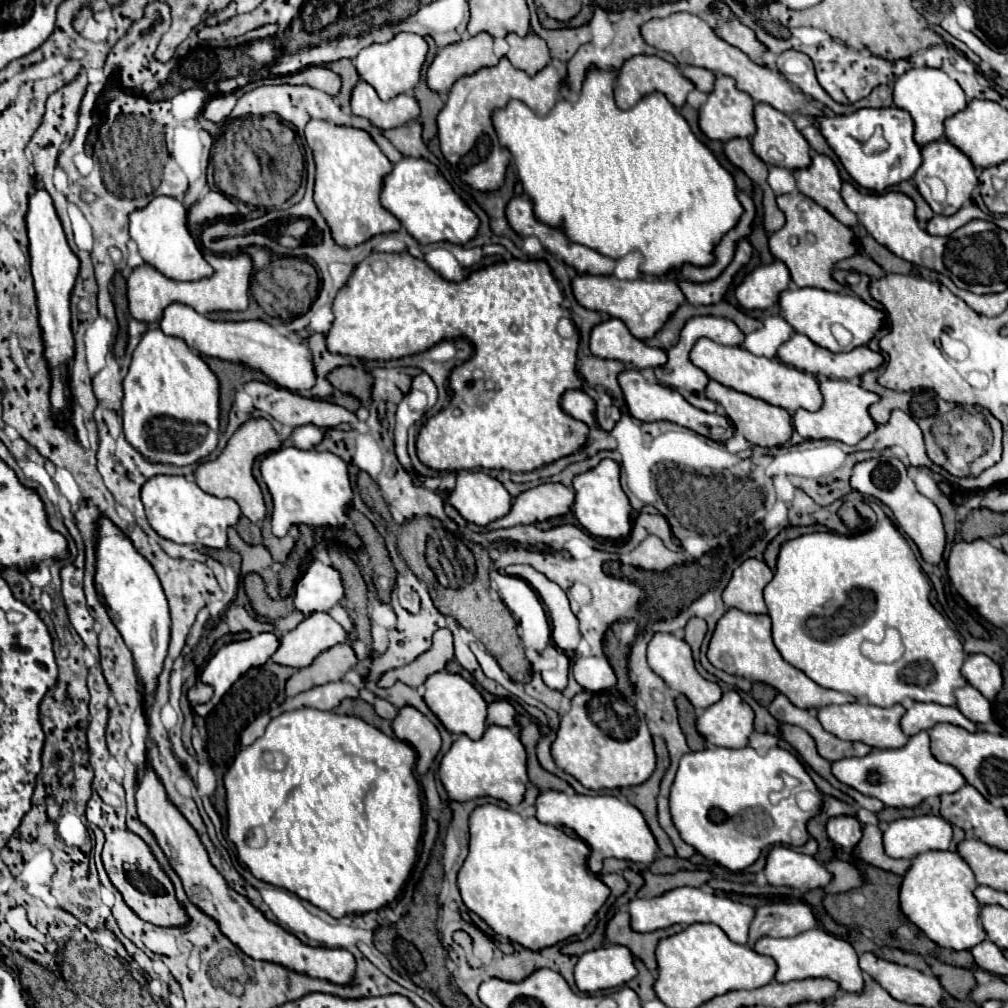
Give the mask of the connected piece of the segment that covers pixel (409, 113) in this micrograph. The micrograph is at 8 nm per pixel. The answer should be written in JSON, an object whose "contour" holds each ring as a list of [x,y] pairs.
{"contour":[[[359,80],[355,92],[351,96],[353,114],[369,118],[377,128],[387,130],[395,126],[403,126],[409,120],[419,116],[419,104],[411,94],[399,94],[389,102],[383,102],[371,84]]]}

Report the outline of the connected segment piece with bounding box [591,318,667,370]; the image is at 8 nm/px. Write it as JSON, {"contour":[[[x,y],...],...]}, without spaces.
{"contour":[[[607,318],[591,330],[591,352],[599,358],[615,358],[639,370],[663,366],[667,354],[635,338],[619,318]]]}

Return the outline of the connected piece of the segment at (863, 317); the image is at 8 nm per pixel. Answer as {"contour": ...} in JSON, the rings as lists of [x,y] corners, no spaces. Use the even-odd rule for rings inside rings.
{"contour":[[[791,286],[779,294],[777,308],[779,308],[779,316],[787,324],[791,324],[795,328],[795,332],[805,334],[809,340],[813,340],[815,344],[819,344],[831,352],[849,352],[855,346],[863,346],[881,328],[881,320],[885,316],[881,310],[871,308],[855,294],[837,294],[837,292],[827,292],[827,290],[819,290],[819,288],[797,288],[797,286]],[[833,324],[841,324],[843,328],[847,328],[853,334],[849,346],[837,344],[837,340],[829,332]]]}

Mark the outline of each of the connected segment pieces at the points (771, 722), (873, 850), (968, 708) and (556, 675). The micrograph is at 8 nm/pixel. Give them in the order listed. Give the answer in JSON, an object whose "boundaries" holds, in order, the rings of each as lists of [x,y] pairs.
{"boundaries":[[[[745,696],[745,700],[747,700],[747,702],[753,706],[753,710],[755,710],[755,730],[757,730],[757,732],[775,734],[777,728],[779,728],[779,722],[767,712],[767,708],[759,706],[755,700],[751,700],[751,698],[747,698],[747,696]]],[[[873,824],[863,826],[863,838],[857,844],[857,856],[867,864],[879,866],[887,872],[895,872],[899,876],[903,876],[907,872],[907,868],[911,866],[909,860],[895,860],[885,854],[883,842],[881,842],[881,830],[879,830],[879,826],[873,826]]],[[[971,684],[955,690],[955,698],[957,698],[957,708],[963,712],[963,716],[967,716],[971,722],[975,724],[985,724],[991,720],[991,702]]],[[[549,644],[545,650],[543,650],[543,670],[541,670],[541,676],[543,676],[543,682],[553,688],[553,690],[565,690],[567,688],[567,672],[569,672],[569,658],[565,656],[563,650],[555,648],[553,644]]]]}

